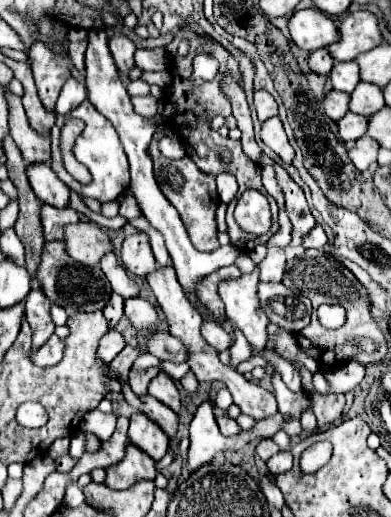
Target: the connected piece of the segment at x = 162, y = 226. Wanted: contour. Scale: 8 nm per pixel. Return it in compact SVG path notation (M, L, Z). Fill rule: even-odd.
M95 28L95 30L89 30L89 46L87 46L87 54L85 54L85 64L87 64L87 74L85 74L85 86L87 86L87 100L105 116L113 122L123 146L125 146L125 154L129 158L129 164L131 164L131 194L135 196L143 216L149 220L149 224L163 234L165 238L165 244L167 244L167 250L169 250L169 256L173 260L173 268L175 268L175 274L177 274L177 280L179 284L183 286L185 294L191 298L191 300L197 300L197 286L203 282L203 278L207 278L211 272L223 268L223 266L229 266L235 262L235 258L241 254L239 248L235 246L221 246L217 248L215 252L197 252L183 228L183 222L177 214L177 210L171 206L171 202L163 196L163 192L159 190L157 186L157 180L153 176L153 164L151 164L151 156L149 156L149 142L155 134L155 120L145 120L143 116L137 116L133 112L133 106L131 106L131 98L125 90L125 86L121 84L119 76L117 76L117 66L113 62L113 56L107 48L107 30L103 28Z

